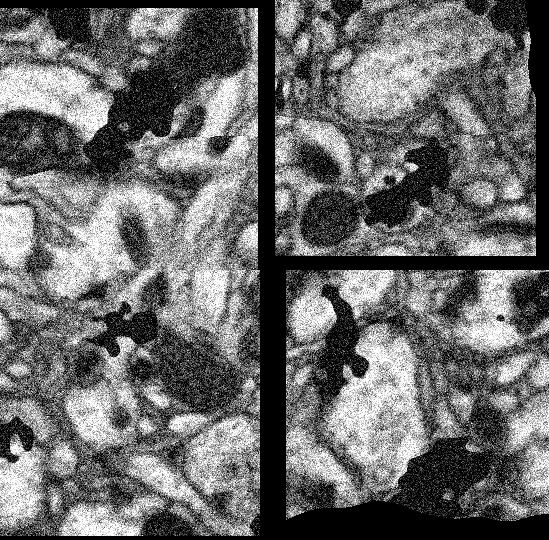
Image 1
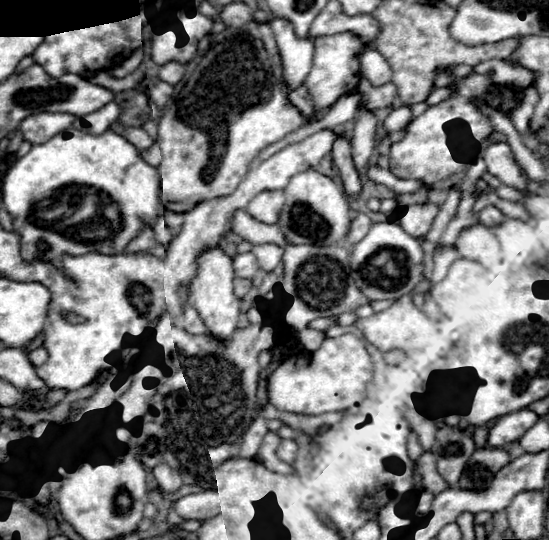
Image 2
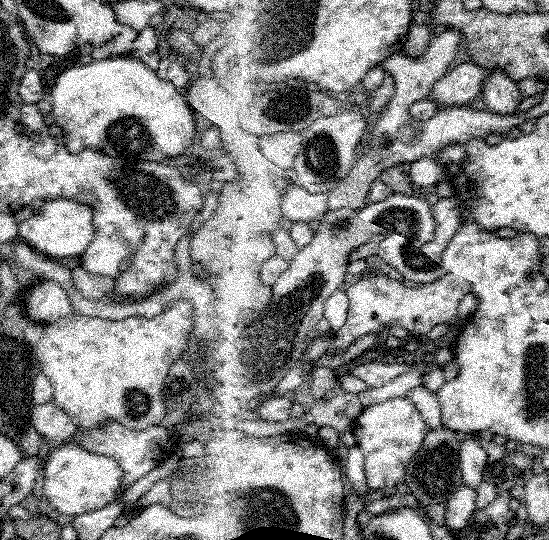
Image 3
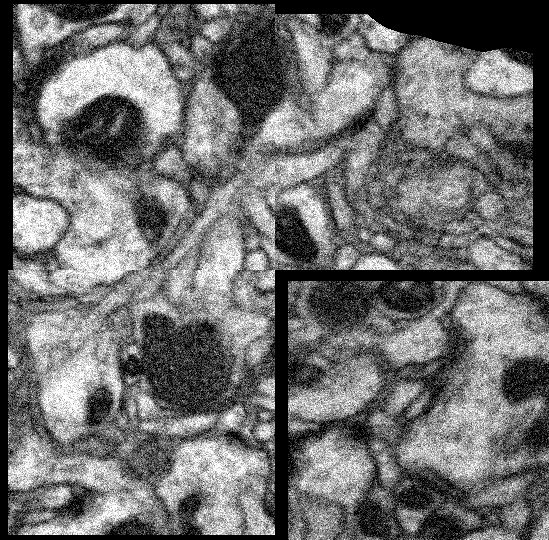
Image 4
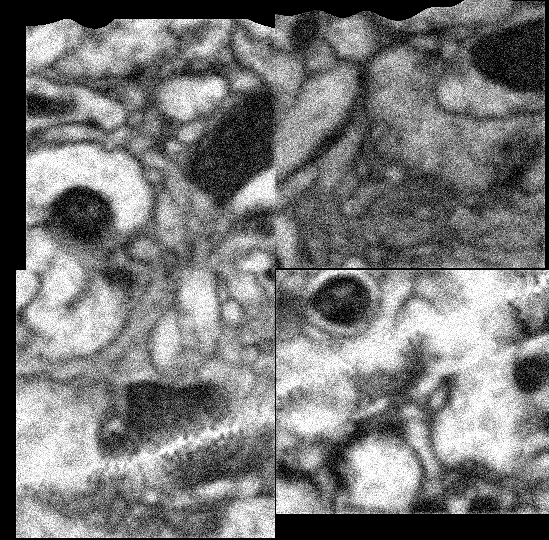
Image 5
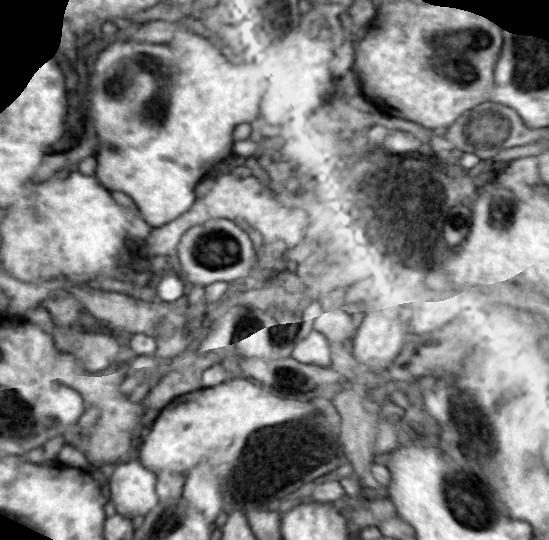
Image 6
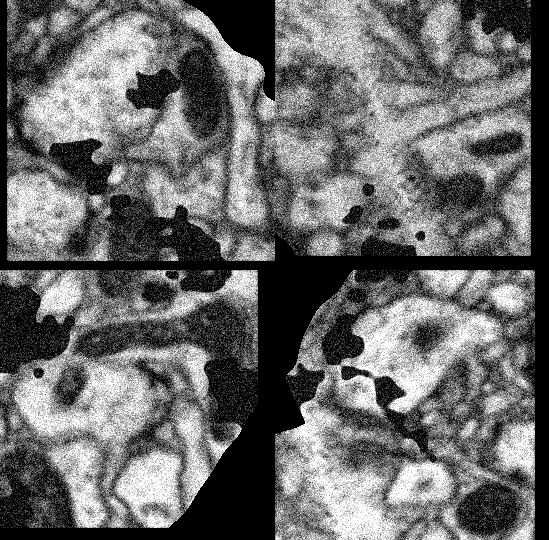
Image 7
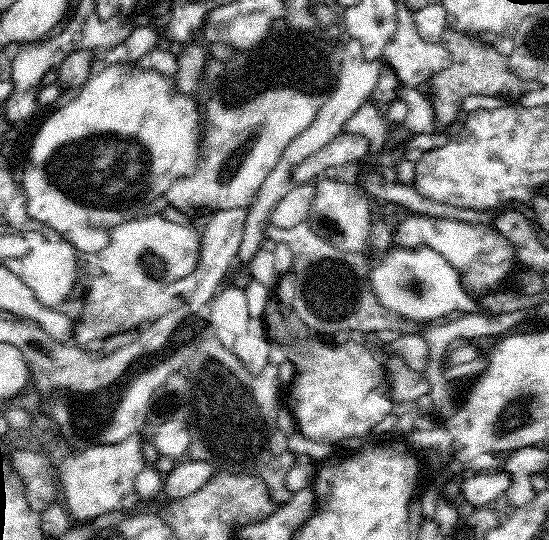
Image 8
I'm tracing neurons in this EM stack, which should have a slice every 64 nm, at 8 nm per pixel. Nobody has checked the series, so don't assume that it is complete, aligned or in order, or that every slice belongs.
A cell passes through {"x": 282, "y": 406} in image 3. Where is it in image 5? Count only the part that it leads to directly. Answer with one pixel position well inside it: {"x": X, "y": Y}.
{"x": 224, "y": 490}

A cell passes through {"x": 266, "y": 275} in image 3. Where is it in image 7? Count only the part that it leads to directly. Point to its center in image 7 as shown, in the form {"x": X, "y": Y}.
{"x": 84, "y": 317}

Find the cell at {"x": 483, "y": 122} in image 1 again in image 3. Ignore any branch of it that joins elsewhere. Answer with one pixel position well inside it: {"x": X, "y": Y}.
{"x": 502, "y": 95}

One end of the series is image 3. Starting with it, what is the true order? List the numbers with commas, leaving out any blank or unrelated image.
3, 6, 5, 4, 2, 1, 8, 7

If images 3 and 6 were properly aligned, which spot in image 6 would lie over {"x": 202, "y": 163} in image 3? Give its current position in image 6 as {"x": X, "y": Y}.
{"x": 408, "y": 429}

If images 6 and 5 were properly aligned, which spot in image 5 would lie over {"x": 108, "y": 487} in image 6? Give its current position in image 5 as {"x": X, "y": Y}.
{"x": 377, "y": 25}

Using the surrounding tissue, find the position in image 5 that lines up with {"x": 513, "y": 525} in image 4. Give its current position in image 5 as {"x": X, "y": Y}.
{"x": 545, "y": 501}

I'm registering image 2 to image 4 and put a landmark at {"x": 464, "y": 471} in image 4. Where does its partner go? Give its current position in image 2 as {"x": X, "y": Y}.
{"x": 484, "y": 413}

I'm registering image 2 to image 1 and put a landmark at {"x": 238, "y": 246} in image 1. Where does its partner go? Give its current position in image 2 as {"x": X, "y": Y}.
{"x": 238, "y": 271}

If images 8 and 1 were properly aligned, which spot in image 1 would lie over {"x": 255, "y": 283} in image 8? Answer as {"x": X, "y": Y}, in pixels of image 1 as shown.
{"x": 237, "y": 266}

